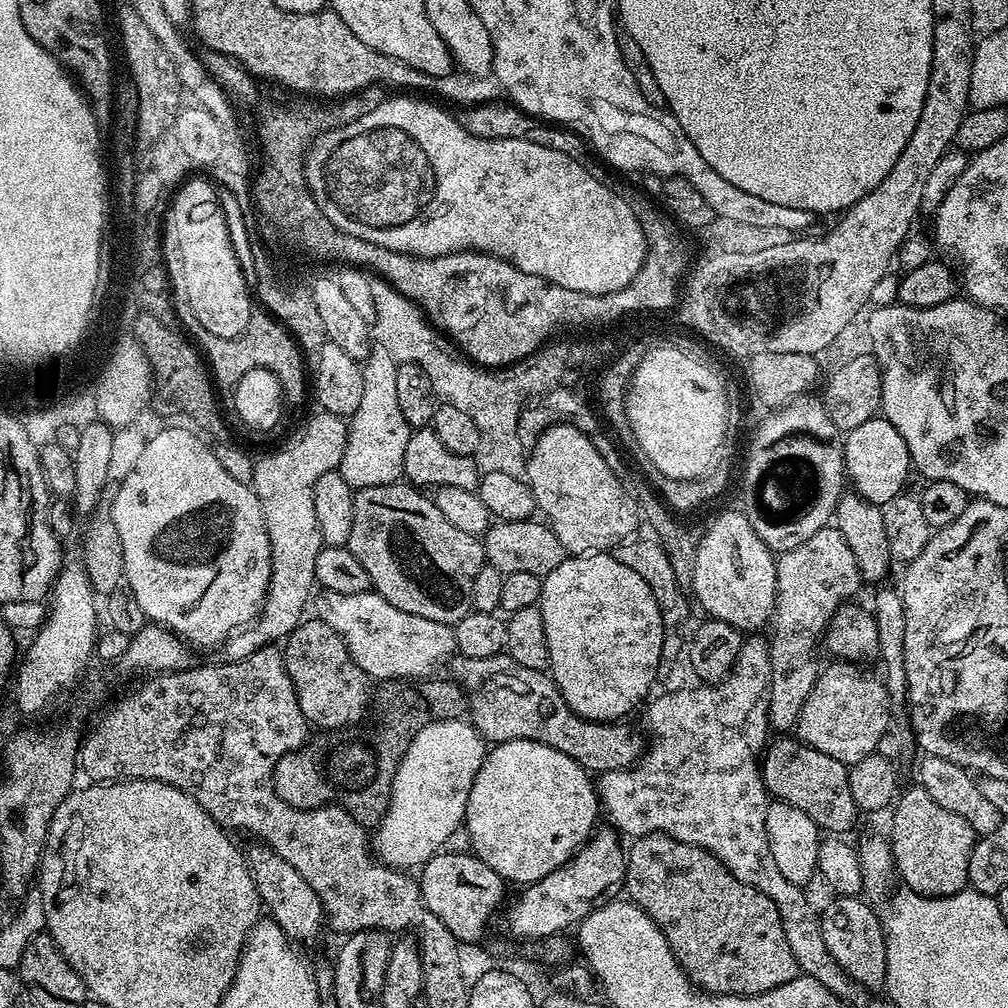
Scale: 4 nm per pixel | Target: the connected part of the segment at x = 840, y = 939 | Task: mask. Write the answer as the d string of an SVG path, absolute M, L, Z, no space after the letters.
M833 895L823 905L819 913L822 926L822 939L826 941L826 950L846 970L846 974L860 983L867 992L876 994L886 985L886 946L884 928L876 916L876 909L860 896Z

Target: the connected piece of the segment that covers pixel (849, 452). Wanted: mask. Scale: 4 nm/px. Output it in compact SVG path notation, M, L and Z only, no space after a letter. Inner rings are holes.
M873 418L854 426L844 437L844 467L851 487L863 499L883 506L905 491L910 469L906 442L892 423L883 418Z

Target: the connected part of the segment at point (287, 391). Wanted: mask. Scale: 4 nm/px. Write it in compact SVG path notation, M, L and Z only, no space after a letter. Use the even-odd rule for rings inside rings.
M264 310L253 311L250 322L241 336L234 338L219 337L218 334L210 332L198 332L198 348L206 357L207 367L210 369L211 379L215 387L224 391L224 394L231 393L232 389L246 374L246 370L270 370L274 378L284 391L285 405L300 404L304 400L304 395L310 392L310 376L304 373L305 353L301 351L292 333L279 322L275 317Z

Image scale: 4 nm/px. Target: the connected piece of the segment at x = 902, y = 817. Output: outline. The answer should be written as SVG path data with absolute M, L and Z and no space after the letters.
M918 786L905 787L899 793L892 815L892 858L903 887L923 896L949 896L969 887L970 854L976 845L977 834L966 822L950 810L938 806L926 790Z

